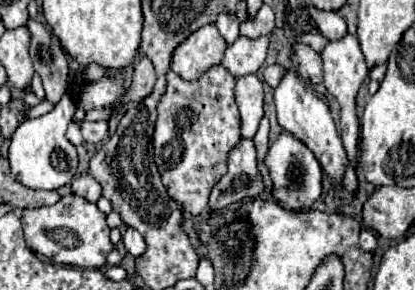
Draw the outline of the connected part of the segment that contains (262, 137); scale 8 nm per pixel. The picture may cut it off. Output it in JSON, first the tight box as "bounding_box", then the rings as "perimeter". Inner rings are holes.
{"bounding_box":[253,117,272,188],"perimeter":[[[263,117],[262,121],[260,122],[258,131],[253,139],[257,151],[258,169],[263,176],[264,184],[267,188],[272,187],[272,182],[264,164],[264,159],[269,149],[269,131],[269,120],[266,117]]]}

